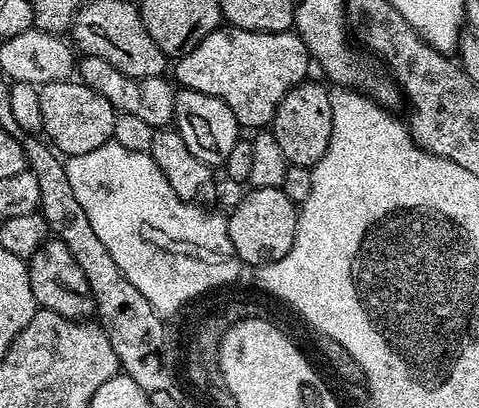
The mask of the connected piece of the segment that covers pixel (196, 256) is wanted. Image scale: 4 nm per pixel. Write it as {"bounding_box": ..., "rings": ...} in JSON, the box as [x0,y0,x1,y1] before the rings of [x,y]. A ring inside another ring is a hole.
{"bounding_box":[64,140,239,312],"rings":[[[110,140],[95,148],[95,152],[68,156],[64,163],[67,180],[71,180],[75,197],[79,204],[83,204],[91,228],[95,228],[95,236],[99,236],[107,252],[115,256],[115,264],[119,264],[123,276],[127,276],[127,280],[147,296],[157,311],[173,312],[174,307],[181,303],[200,299],[210,293],[208,290],[236,280],[239,259],[231,244],[226,215],[212,214],[204,205],[184,202],[175,196],[175,188],[167,184],[167,176],[159,172],[159,164],[155,164],[149,153],[131,152],[131,148],[123,148],[123,144]]]}

